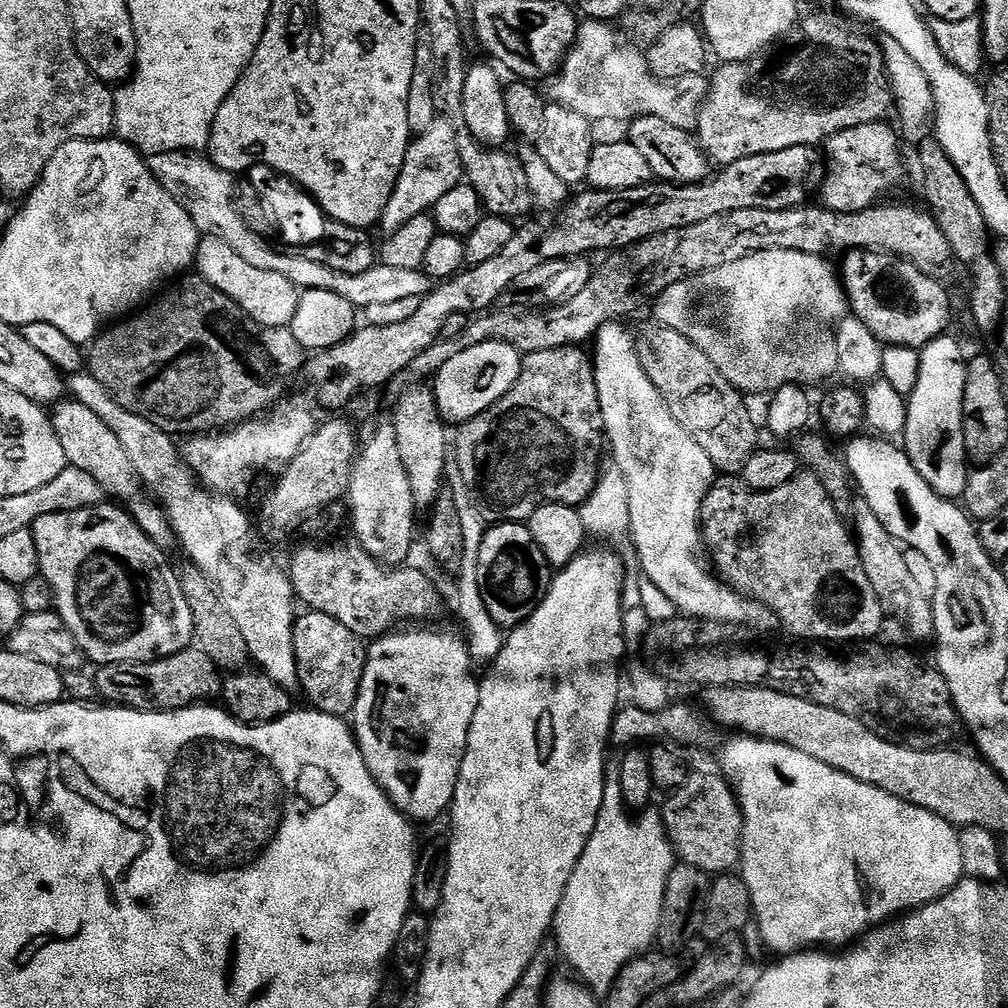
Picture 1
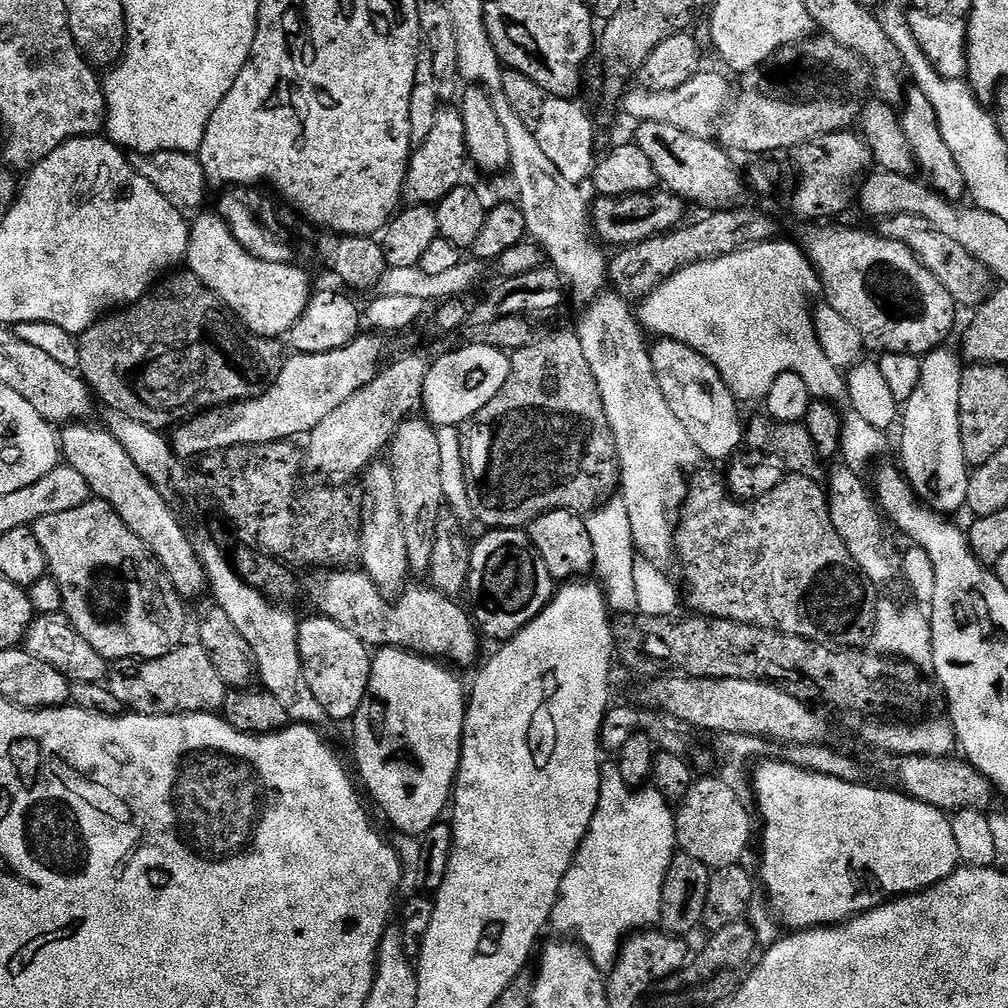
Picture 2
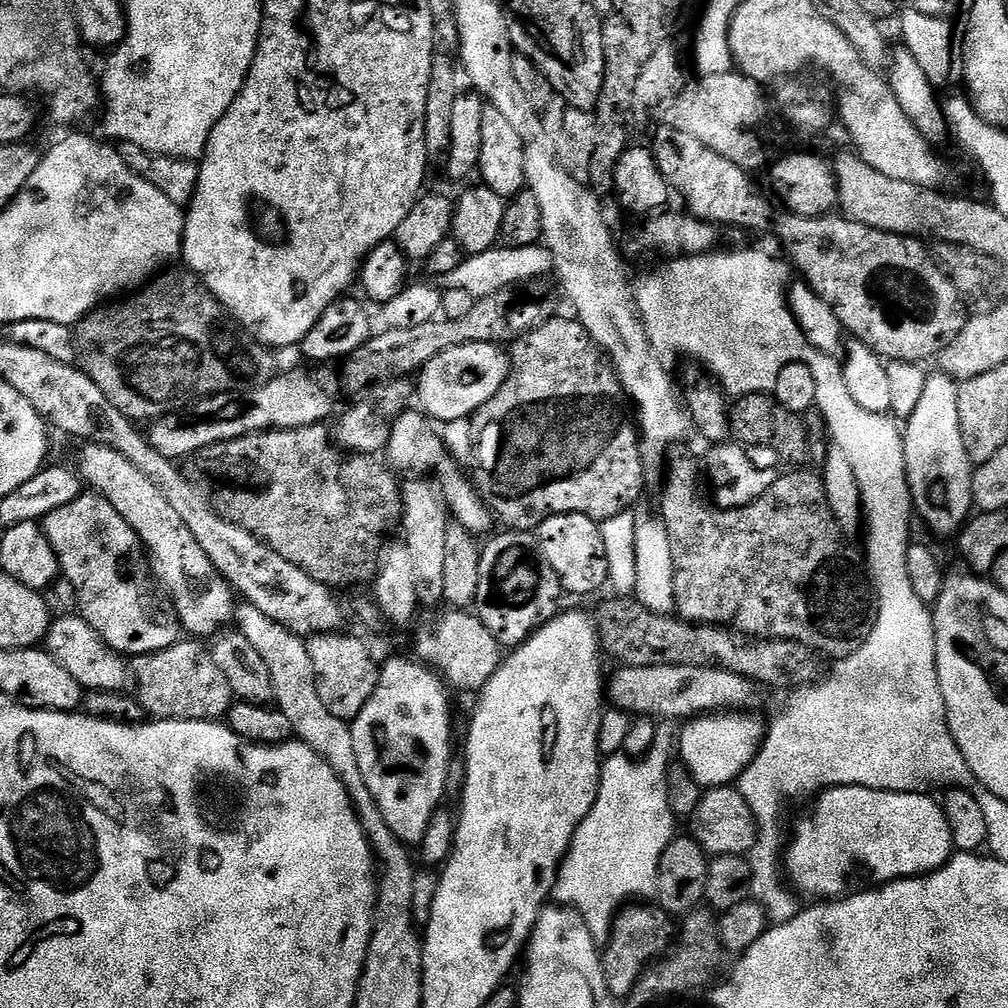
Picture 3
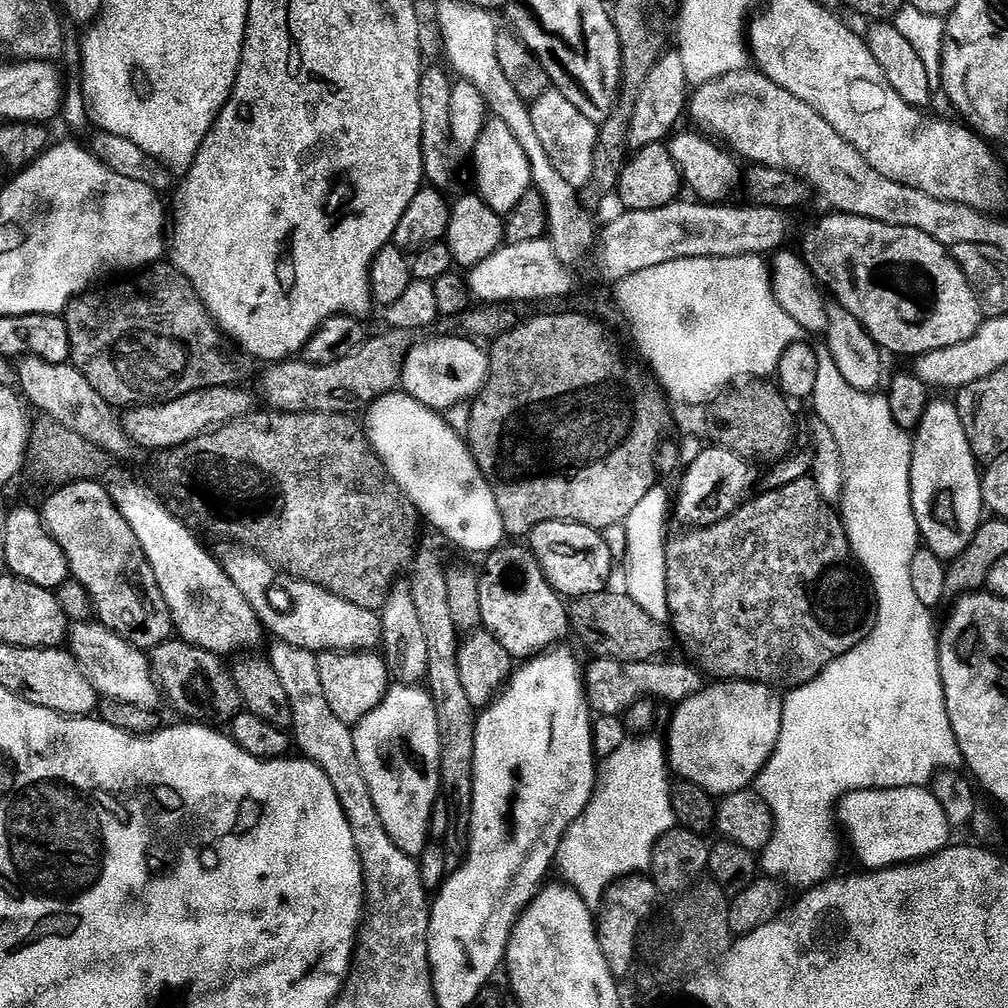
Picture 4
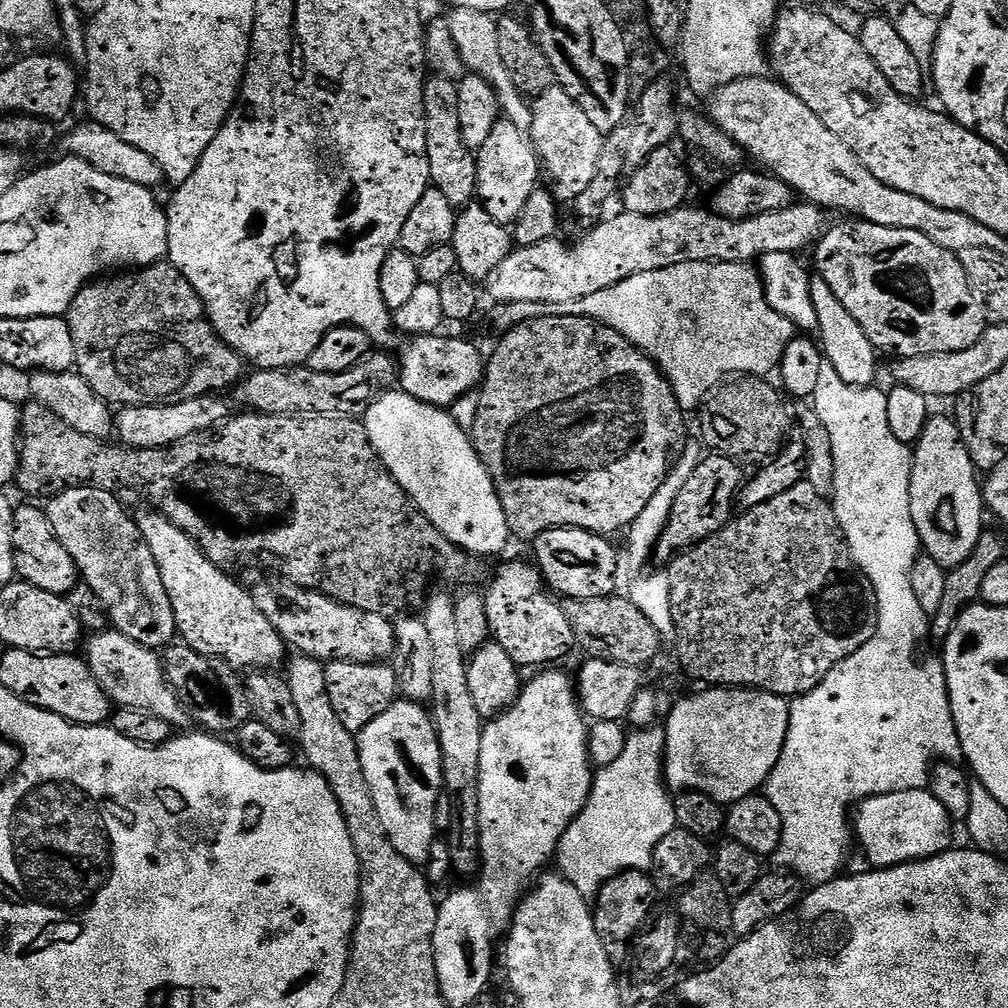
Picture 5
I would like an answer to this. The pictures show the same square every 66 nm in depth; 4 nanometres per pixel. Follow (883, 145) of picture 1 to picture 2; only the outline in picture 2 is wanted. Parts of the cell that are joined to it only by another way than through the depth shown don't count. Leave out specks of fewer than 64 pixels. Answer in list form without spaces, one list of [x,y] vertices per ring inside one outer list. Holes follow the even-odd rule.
[[[845,130],[822,134],[791,149],[790,156],[797,176],[796,189],[792,192],[792,208],[798,215],[816,220],[812,222],[832,222],[854,204],[854,189],[861,177],[869,171],[868,164],[873,163],[868,141],[863,135],[856,133],[855,136],[854,133]]]

